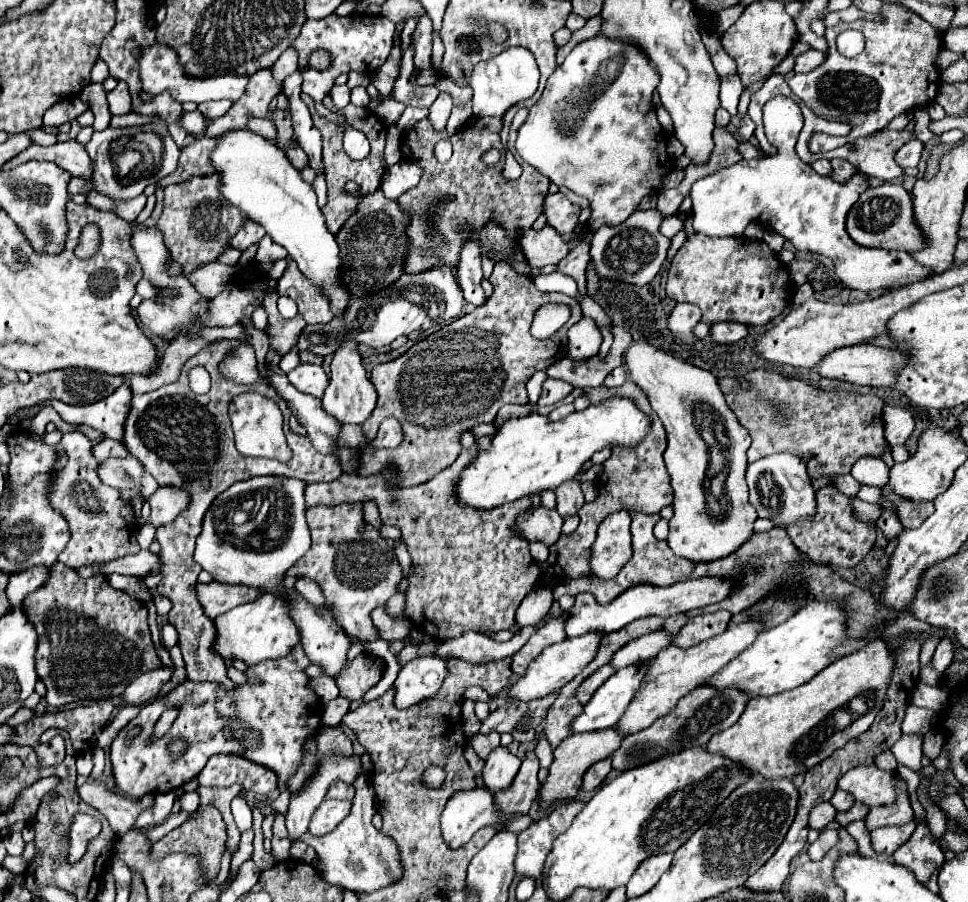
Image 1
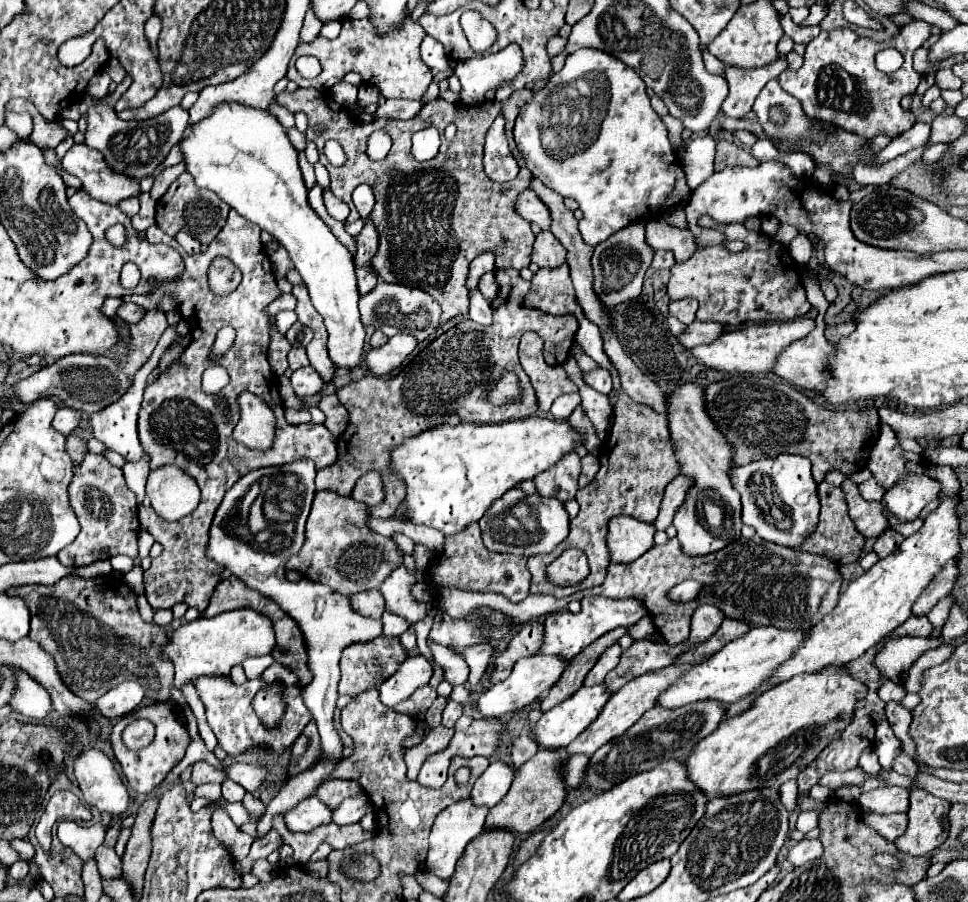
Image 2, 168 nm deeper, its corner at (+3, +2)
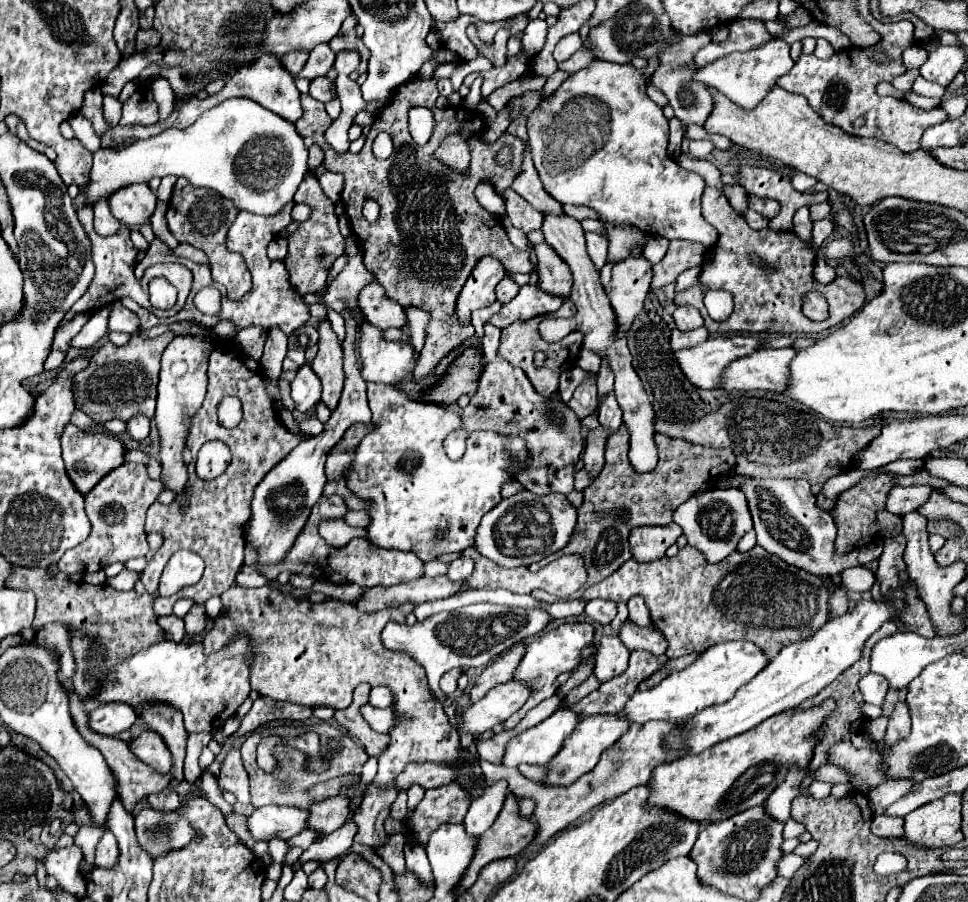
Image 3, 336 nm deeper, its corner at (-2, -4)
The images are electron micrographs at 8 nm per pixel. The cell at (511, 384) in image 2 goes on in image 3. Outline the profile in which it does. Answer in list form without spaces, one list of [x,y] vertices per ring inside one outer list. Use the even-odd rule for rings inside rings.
[[[485,324],[485,370],[479,378],[477,392],[461,412],[461,428],[451,432],[443,440],[443,448],[451,460],[459,460],[465,452],[465,440],[475,430],[497,432],[501,436],[519,436],[525,440],[531,464],[515,468],[515,480],[521,482],[525,490],[537,496],[553,492],[569,494],[573,490],[575,464],[579,462],[585,446],[581,418],[557,394],[551,394],[549,398],[539,396],[525,372],[517,366],[511,366],[505,358],[499,356],[499,336],[499,328]]]

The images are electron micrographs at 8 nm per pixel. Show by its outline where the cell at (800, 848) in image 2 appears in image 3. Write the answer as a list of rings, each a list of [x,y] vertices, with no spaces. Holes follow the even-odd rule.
[[[783,854],[779,858],[779,862],[775,864],[775,870],[777,870],[777,876],[783,876],[783,878],[793,878],[793,874],[797,872],[797,868],[801,868],[805,858],[797,856],[797,854]]]

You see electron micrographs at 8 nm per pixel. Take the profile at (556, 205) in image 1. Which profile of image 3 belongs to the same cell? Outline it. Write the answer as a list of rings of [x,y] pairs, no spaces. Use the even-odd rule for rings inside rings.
[[[507,188],[503,192],[505,206],[507,206],[507,216],[513,220],[515,228],[521,228],[523,232],[539,230],[543,224],[543,214],[537,212],[525,198],[521,198],[517,192]]]

